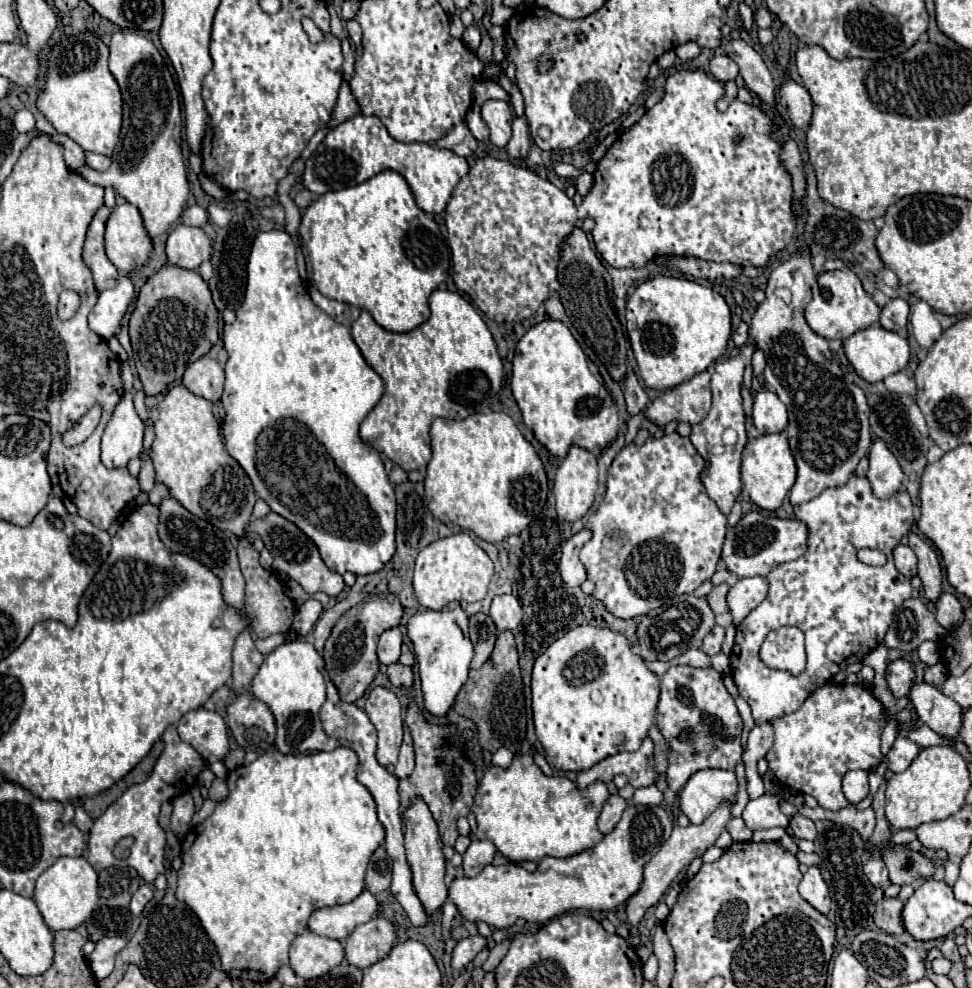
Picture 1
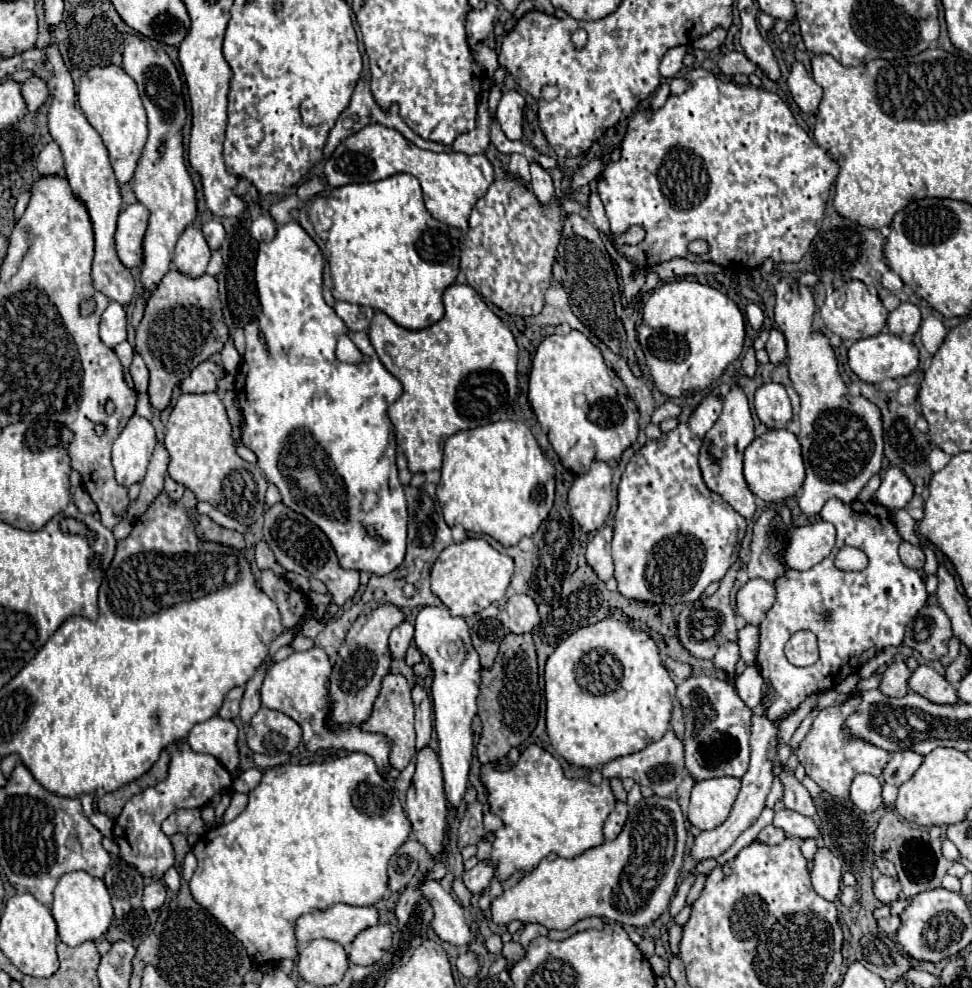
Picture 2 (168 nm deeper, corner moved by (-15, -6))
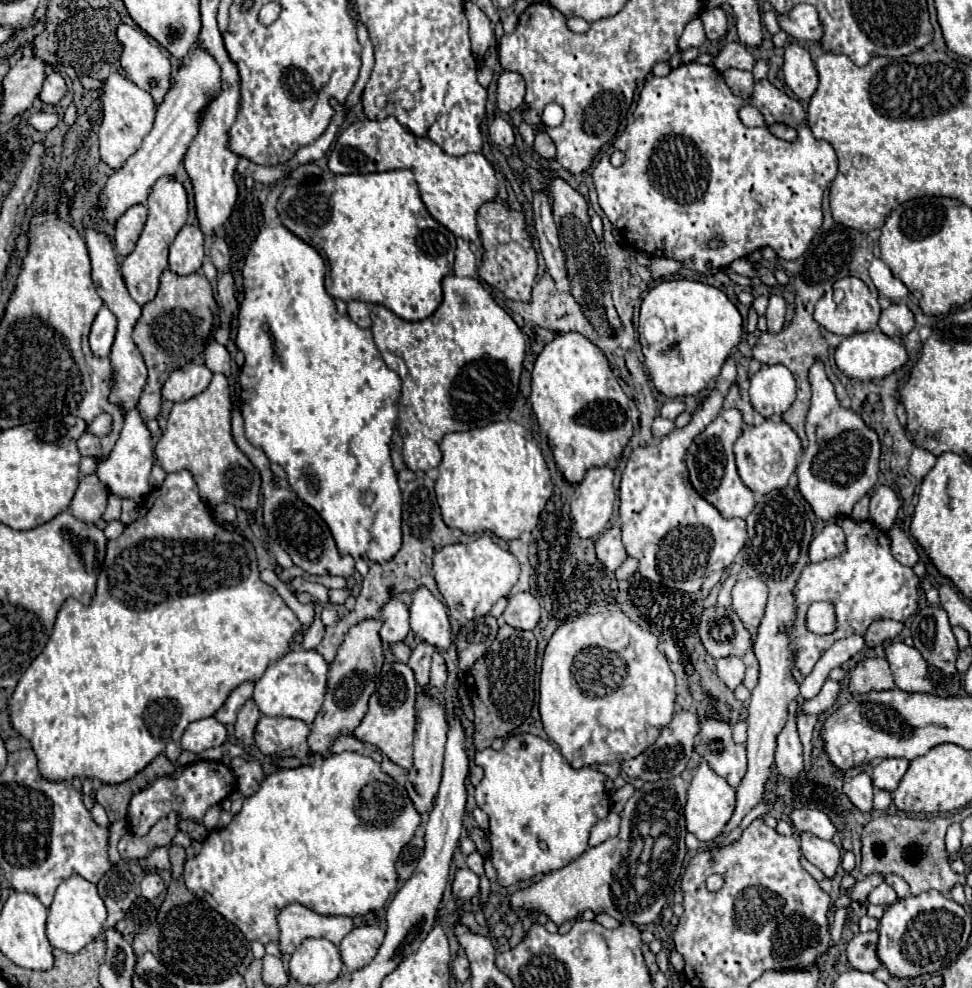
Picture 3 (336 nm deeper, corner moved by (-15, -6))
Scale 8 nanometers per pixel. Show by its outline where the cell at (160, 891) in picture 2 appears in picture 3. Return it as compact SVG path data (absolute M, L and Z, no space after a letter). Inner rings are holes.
M148 871L148 873L144 875L142 883L140 883L140 889L142 889L142 895L152 901L152 899L156 899L158 893L164 889L164 883L162 883L162 879L160 879L160 875L158 875L156 871Z

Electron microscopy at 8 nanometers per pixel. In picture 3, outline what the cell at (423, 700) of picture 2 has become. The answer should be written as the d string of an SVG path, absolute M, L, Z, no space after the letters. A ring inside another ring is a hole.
M418 641L418 645L412 649L408 665L414 671L420 689L428 689L428 673L430 673L430 661L432 661L434 651L436 649L424 641Z

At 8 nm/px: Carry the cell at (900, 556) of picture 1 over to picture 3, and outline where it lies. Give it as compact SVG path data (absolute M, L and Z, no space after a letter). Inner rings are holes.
M894 525L888 531L888 537L890 537L892 555L896 557L896 561L900 561L906 567L914 567L918 563L918 553L916 553L912 541L908 539L908 535L898 525Z

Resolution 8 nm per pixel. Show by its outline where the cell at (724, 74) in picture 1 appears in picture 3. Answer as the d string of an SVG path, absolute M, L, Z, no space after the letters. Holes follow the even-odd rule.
M736 41L736 43L724 45L724 49L718 53L718 57L714 59L712 65L714 65L718 71L724 71L724 69L728 69L728 67L750 71L750 69L754 67L754 63L756 63L756 61L754 61L752 53L748 51L748 47Z

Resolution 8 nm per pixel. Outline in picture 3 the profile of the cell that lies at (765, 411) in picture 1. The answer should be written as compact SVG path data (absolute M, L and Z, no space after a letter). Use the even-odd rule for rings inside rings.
M762 365L750 377L750 403L762 417L782 415L792 401L796 399L796 381L788 367L776 365Z

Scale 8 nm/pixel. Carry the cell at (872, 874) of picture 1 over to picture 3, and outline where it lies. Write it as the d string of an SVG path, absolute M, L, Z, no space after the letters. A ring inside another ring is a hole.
M882 883L882 885L878 885L878 887L868 895L868 901L870 901L872 905L888 907L888 905L896 903L896 901L898 901L898 897L896 897L894 889L892 889L888 883Z

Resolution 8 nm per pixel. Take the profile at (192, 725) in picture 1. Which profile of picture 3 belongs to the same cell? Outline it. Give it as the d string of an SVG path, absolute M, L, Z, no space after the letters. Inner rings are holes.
M206 717L206 719L192 721L186 727L186 731L180 739L180 745L186 751L202 753L204 749L220 747L224 741L226 741L226 727L220 721L216 721L214 717Z

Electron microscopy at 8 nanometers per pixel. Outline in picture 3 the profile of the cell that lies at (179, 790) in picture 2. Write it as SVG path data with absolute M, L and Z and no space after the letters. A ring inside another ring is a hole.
M196 761L196 763L188 765L178 779L160 777L152 783L150 789L138 791L130 799L130 807L128 807L130 831L134 835L146 835L156 821L160 821L162 817L166 817L172 811L180 814L183 819L202 822L206 811L212 805L222 803L234 789L236 789L236 777L230 771L230 767L226 767L224 763L218 763L218 761Z

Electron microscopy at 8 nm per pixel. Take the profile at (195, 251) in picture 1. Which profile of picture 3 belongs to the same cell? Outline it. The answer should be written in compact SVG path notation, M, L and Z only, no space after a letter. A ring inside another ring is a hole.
M184 225L170 245L168 267L178 275L190 275L200 271L204 255L204 233L196 225Z

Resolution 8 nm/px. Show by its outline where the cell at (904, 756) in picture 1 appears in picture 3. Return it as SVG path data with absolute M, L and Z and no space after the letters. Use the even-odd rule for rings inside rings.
M882 759L872 769L872 783L878 789L894 791L906 773L910 761L908 759Z

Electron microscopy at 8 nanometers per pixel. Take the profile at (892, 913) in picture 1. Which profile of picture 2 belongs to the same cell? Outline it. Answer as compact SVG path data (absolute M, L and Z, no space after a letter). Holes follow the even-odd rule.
M892 915L892 917L886 917L886 919L880 919L878 921L878 927L886 933L886 935L896 935L896 931L900 929L900 917L898 915Z

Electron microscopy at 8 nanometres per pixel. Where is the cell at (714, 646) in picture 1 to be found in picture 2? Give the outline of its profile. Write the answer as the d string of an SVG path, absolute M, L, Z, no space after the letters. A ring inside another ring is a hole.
M724 643L720 645L716 657L714 657L714 665L726 673L732 673L736 669L736 661L740 659L740 651L736 643Z

